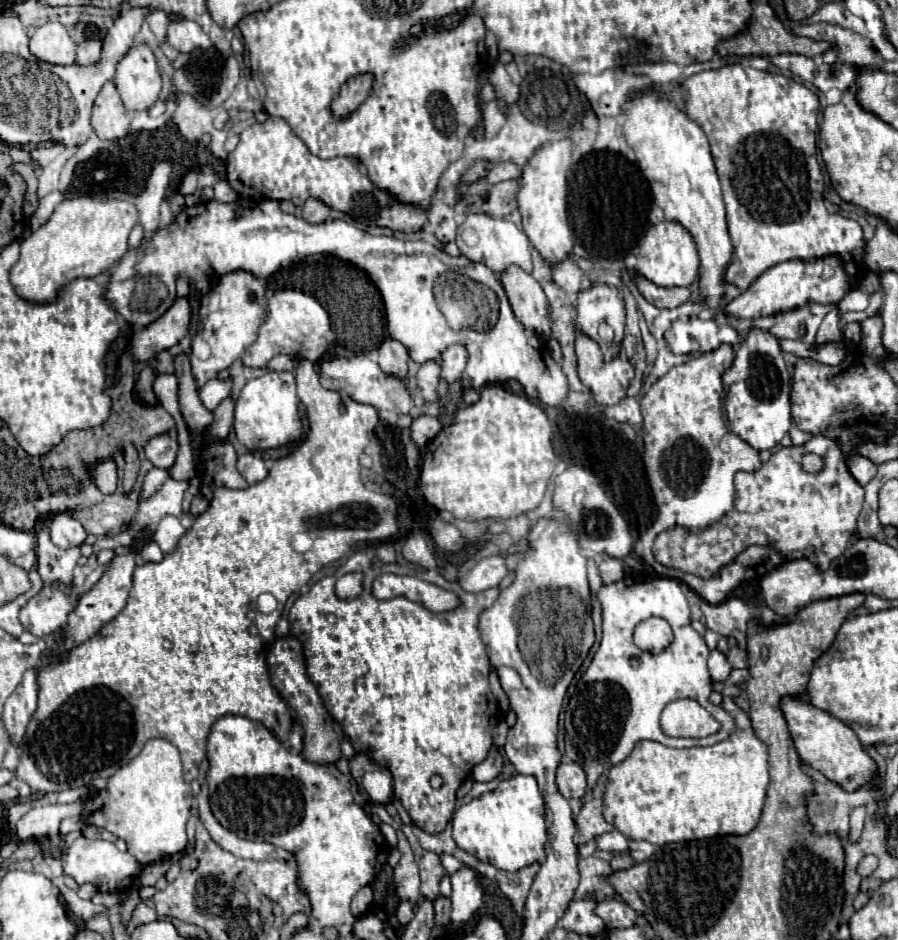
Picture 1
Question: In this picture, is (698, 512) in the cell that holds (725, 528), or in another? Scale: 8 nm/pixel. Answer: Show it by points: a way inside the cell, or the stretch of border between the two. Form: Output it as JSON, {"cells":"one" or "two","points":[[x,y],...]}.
{"cells":"two","points":[[664,532],[675,526],[687,527],[687,530],[698,532],[717,523],[730,511],[733,498],[735,498],[735,488]]}

